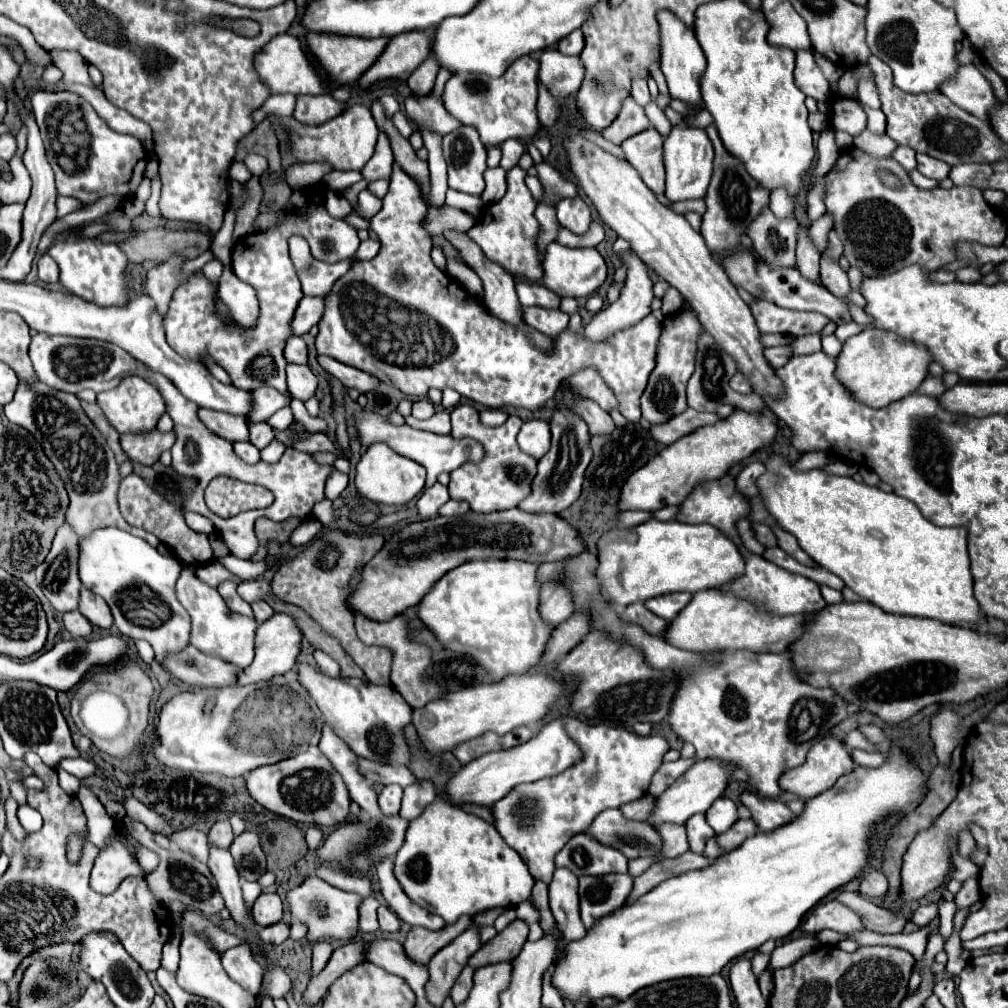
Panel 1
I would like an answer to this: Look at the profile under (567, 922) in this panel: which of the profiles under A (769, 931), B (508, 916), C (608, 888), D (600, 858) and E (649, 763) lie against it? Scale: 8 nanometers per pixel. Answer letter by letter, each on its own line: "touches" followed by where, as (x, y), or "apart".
A: touches (579, 938)
B: apart
C: touches (578, 905)
D: touches (569, 869)
E: touches (552, 877)

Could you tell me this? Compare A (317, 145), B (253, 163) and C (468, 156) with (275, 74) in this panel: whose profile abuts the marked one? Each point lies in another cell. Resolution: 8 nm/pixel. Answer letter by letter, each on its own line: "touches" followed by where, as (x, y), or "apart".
A: apart
B: apart
C: apart

